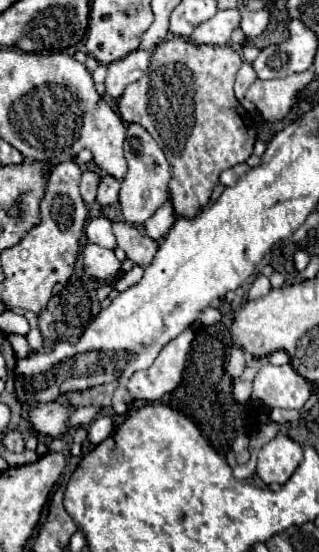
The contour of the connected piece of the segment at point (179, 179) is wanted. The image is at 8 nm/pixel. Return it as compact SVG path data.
M172 37L162 41L152 57L150 69L134 83L130 83L120 97L120 117L128 123L140 123L162 147L170 163L170 197L180 217L194 217L202 205L210 201L210 193L218 183L224 169L244 163L252 155L256 142L256 130L248 111L234 97L234 79L242 65L242 57L236 49L224 45L196 47L188 39Z

